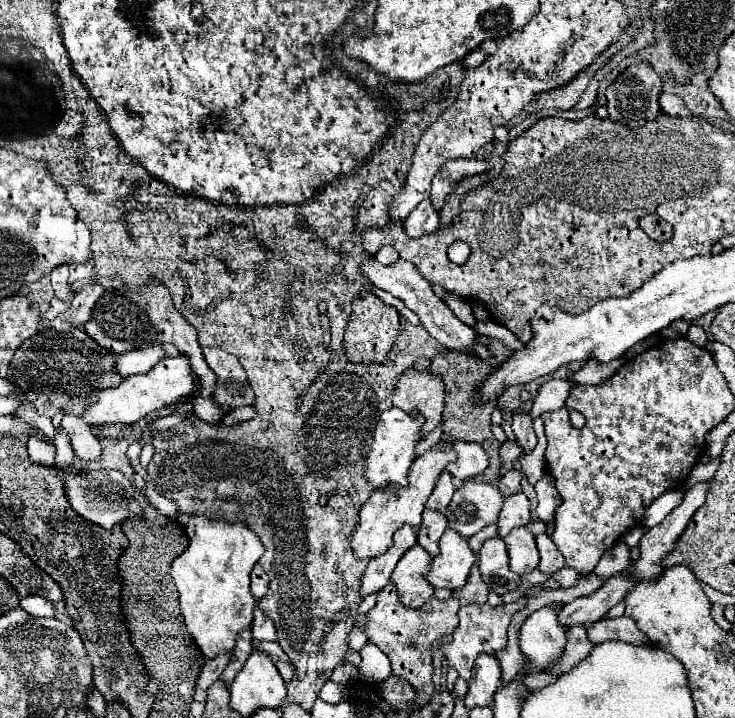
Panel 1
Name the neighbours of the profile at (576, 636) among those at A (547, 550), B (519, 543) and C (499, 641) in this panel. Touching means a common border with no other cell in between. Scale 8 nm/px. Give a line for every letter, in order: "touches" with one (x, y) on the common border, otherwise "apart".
A: apart
B: apart
C: apart

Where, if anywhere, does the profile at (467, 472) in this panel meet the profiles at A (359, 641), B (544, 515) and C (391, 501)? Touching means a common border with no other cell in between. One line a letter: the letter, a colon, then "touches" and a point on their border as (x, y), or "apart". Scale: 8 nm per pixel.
A: apart
B: apart
C: touches (452, 460)

